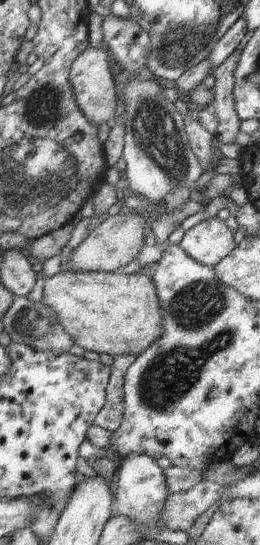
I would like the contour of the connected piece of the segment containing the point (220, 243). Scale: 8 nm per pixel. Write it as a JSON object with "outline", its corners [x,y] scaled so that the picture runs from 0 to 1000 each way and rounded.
{"outline":[[[835,396],[781,404],[723,424],[685,448],[742,477],[819,492],[908,453],[888,420]]]}

